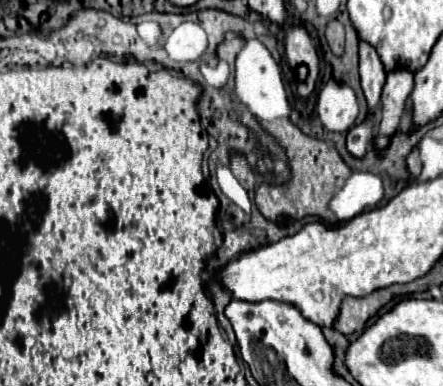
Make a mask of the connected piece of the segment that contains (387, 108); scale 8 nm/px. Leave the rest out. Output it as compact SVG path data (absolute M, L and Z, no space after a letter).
M407 68L387 72L387 82L381 96L381 124L379 134L375 138L377 148L385 148L389 138L401 124L401 116L405 112L405 98L413 90L413 74Z

